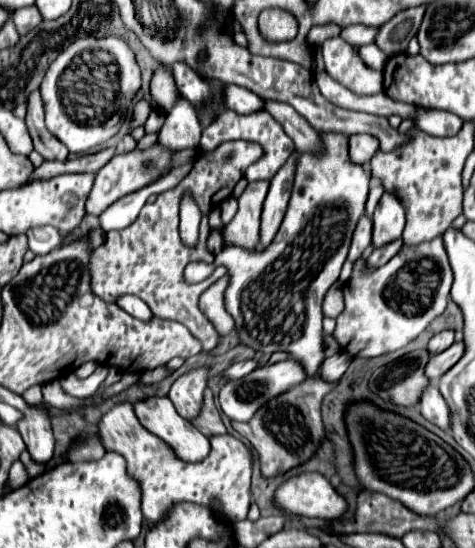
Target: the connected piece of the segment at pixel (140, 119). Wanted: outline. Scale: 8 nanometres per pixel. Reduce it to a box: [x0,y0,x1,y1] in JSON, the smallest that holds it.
[132,99,152,129]

